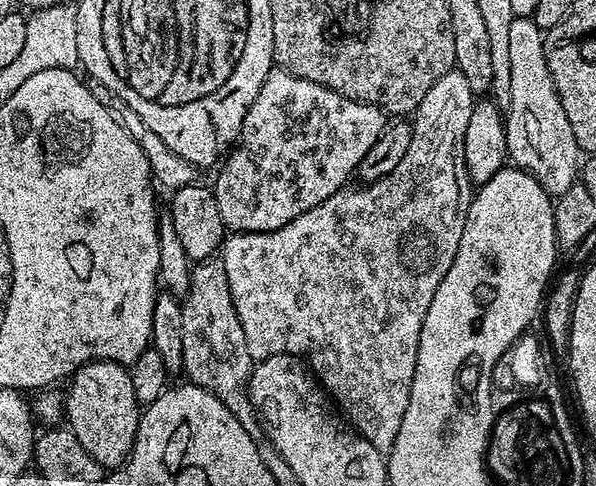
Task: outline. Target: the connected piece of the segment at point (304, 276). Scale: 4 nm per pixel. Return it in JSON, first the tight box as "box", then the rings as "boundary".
{"box":[219,72,475,455],"boundary":[[[460,72],[439,76],[439,80],[431,84],[427,96],[423,96],[412,115],[411,148],[407,148],[407,153],[403,155],[403,160],[399,160],[395,172],[361,188],[365,190],[353,190],[348,194],[348,189],[342,188],[338,194],[323,200],[323,204],[303,212],[303,216],[295,216],[291,224],[283,224],[283,228],[278,230],[258,234],[230,233],[219,251],[219,261],[230,285],[231,300],[234,301],[235,312],[238,313],[239,323],[242,324],[246,337],[247,350],[254,363],[276,354],[297,355],[307,363],[318,383],[327,391],[328,397],[341,405],[340,413],[347,419],[348,425],[384,455],[388,455],[389,449],[395,444],[395,436],[399,436],[399,424],[403,424],[403,412],[407,412],[407,400],[411,400],[411,380],[415,376],[415,360],[419,352],[419,332],[423,328],[423,316],[427,316],[427,308],[431,308],[431,296],[435,296],[435,288],[439,288],[443,276],[447,276],[447,268],[451,268],[455,260],[455,252],[459,252],[459,240],[463,240],[467,212],[469,205],[473,203],[475,186],[469,180],[465,163],[465,133],[467,123],[471,121],[474,101],[475,95],[471,92],[471,84],[467,84],[467,76]]]}

